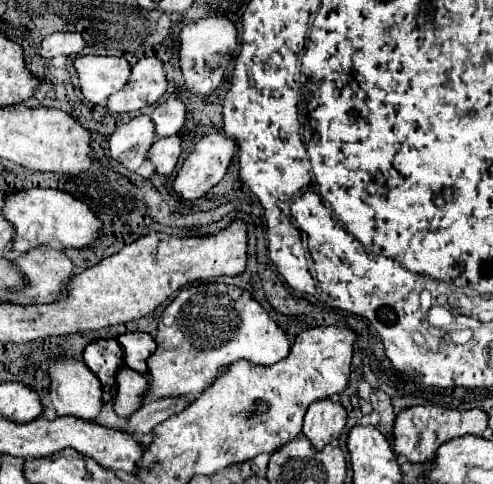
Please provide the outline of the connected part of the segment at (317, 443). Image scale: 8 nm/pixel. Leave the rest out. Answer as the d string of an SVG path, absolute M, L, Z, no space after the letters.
M332 399L316 401L304 415L302 435L320 451L324 445L336 441L346 425L346 409Z

